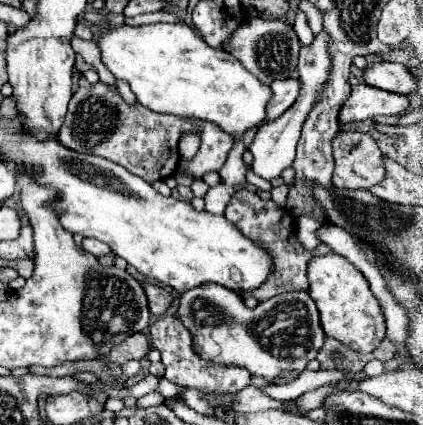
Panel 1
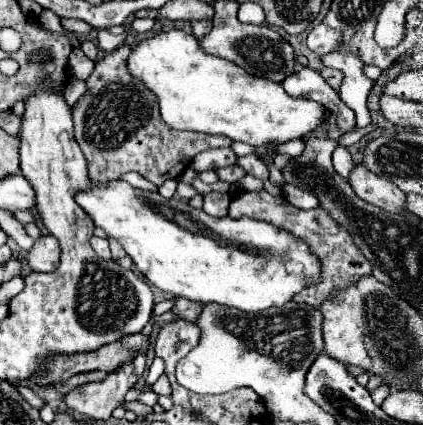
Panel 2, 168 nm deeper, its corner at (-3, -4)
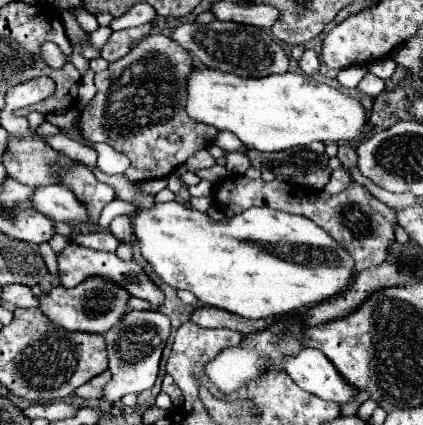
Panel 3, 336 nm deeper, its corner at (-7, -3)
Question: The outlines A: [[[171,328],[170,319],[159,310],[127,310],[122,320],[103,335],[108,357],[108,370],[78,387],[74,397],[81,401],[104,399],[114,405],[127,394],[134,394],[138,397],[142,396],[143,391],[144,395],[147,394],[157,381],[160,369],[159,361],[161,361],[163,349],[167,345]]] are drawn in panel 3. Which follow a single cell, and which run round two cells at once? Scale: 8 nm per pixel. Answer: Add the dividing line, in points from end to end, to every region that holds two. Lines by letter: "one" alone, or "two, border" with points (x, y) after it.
A: two, border (108, 369), (111, 377), (105, 383), (102, 390), (102, 398)

